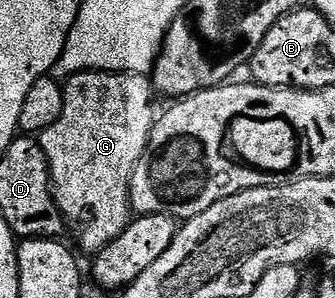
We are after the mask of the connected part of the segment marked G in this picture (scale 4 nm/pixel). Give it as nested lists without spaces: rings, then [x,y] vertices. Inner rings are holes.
[[[96,71],[74,73],[72,77],[64,82],[63,88],[65,91],[63,115],[59,115],[59,119],[55,119],[55,123],[51,123],[51,127],[47,127],[47,131],[39,134],[39,140],[45,152],[47,168],[53,186],[53,195],[57,199],[57,206],[60,207],[61,212],[64,213],[66,222],[73,223],[73,221],[77,221],[78,243],[89,252],[89,255],[96,255],[100,249],[111,244],[111,242],[129,226],[131,220],[129,184],[131,183],[133,172],[139,163],[139,159],[145,154],[145,148],[147,147],[149,136],[153,130],[153,122],[155,120],[153,97],[155,98],[155,90],[150,78],[140,73],[98,73]]]

